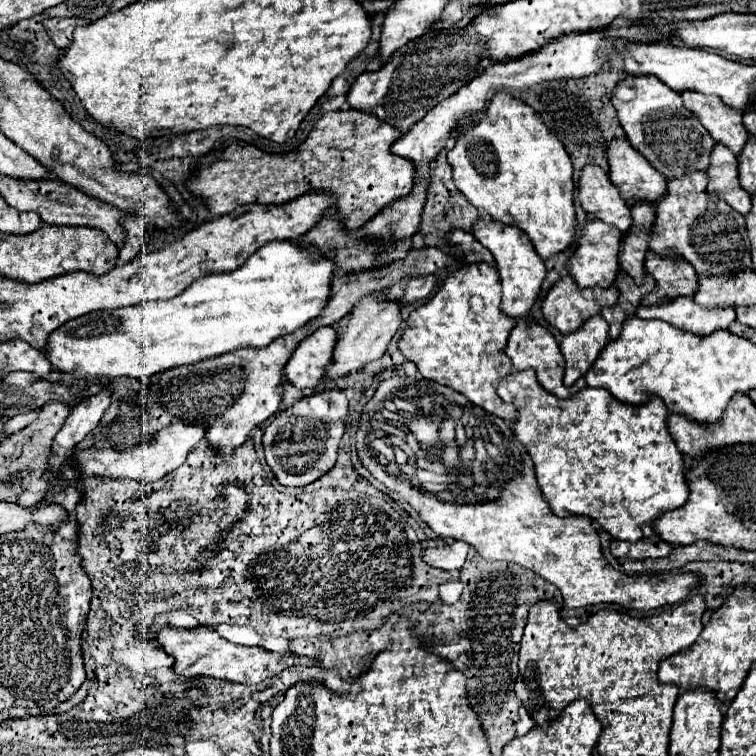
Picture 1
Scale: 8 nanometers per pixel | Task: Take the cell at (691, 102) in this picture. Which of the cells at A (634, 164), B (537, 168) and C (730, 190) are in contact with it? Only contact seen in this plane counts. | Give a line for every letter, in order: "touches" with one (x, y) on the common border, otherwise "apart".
A: apart
B: apart
C: touches (727, 148)

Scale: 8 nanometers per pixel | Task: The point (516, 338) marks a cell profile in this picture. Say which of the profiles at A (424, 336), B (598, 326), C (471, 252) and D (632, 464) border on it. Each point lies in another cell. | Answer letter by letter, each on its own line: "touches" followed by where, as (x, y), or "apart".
A: touches (506, 344)
B: touches (564, 370)
C: apart
D: touches (545, 388)

